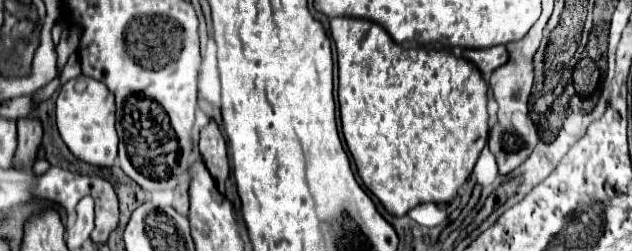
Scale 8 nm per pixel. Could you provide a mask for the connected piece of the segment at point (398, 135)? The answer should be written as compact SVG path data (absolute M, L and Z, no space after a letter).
M334 17L332 39L338 51L340 121L348 149L364 185L380 199L388 213L404 217L420 203L448 203L470 177L488 141L488 85L480 71L450 51L404 49L374 21Z

